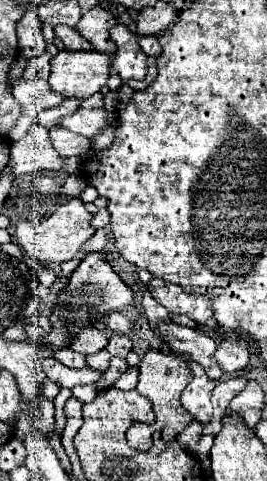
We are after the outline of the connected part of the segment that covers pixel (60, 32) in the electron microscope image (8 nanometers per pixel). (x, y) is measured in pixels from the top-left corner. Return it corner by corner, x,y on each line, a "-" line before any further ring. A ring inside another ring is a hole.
55,26
55,34
63,42
65,50
85,50
85,52
93,50
93,46
81,34
77,34
77,30
69,26

